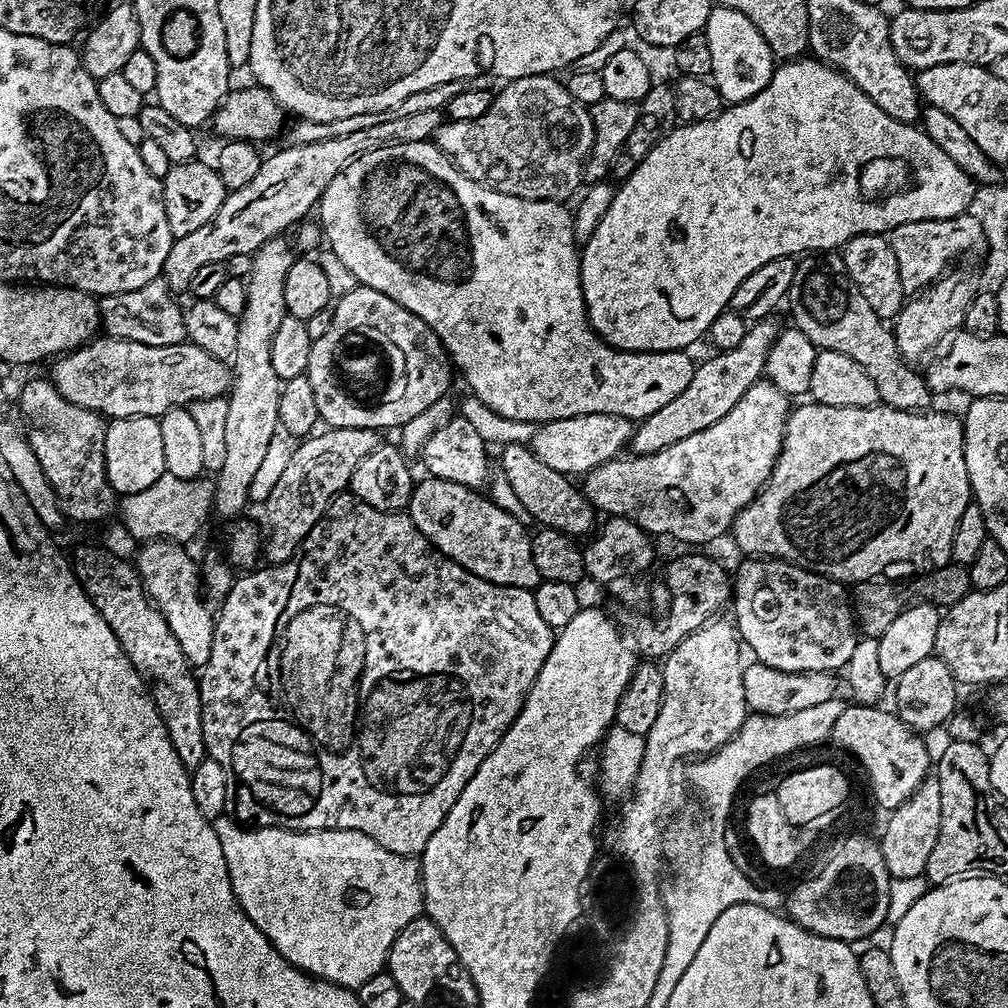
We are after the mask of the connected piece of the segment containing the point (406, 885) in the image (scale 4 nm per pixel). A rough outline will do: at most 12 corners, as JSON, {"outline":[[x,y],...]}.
{"outline":[[214,827],[242,910],[359,990],[421,919],[421,865],[341,828]]}

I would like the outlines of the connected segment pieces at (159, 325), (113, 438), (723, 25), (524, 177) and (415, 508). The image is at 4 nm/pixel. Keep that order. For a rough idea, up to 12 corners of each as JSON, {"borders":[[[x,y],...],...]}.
{"borders":[[[157,278],[99,297],[107,335],[183,344],[184,308]],[[118,416],[104,461],[121,497],[165,475],[155,416]],[[715,7],[704,31],[725,103],[769,84],[775,59],[744,14]],[[555,75],[507,81],[434,143],[523,200],[567,201],[593,113]],[[424,478],[407,515],[491,584],[535,589],[532,536],[477,489]]]}

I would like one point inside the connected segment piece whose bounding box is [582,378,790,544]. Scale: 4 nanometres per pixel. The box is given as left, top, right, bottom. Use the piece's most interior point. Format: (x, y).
(693, 491)

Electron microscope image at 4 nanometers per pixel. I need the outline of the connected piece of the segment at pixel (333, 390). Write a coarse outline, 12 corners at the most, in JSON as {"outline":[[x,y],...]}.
{"outline":[[358,286],[312,341],[306,375],[328,428],[399,429],[418,404],[354,406],[330,366],[350,336],[437,336],[394,298]]}

